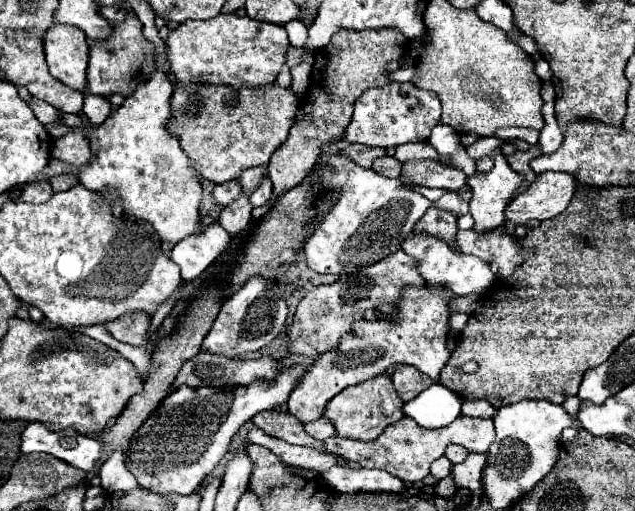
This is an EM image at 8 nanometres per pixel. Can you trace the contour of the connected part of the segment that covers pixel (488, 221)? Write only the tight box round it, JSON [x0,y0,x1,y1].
[467,151,523,233]

